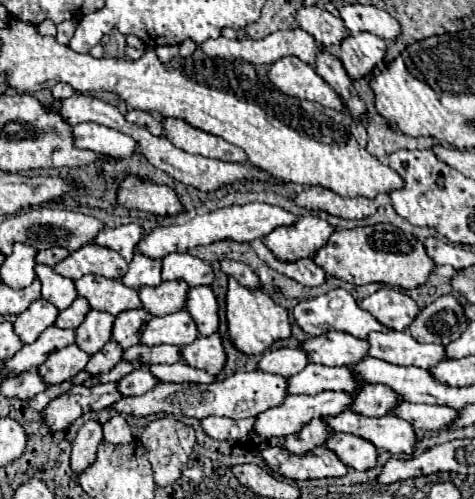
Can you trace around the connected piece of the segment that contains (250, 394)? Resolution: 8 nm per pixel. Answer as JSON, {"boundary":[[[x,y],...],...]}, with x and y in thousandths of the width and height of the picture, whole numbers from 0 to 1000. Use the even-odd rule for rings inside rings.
{"boundary":[[[547,741],[488,749],[472,762],[442,770],[328,770],[324,782],[299,794],[261,794],[253,806],[227,814],[227,822],[274,830],[286,838],[307,838],[320,830],[362,830],[392,838],[438,838],[438,834],[480,834],[480,838],[535,838],[547,826],[585,814],[602,798],[602,758],[581,749],[560,749]]]}

